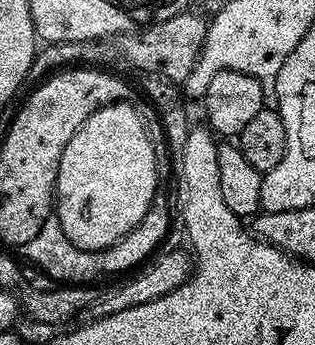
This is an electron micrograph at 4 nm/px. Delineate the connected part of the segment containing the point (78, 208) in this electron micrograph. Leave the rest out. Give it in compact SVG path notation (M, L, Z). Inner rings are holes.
M131 102L107 104L97 109L89 119L73 134L69 146L65 146L65 154L61 154L59 172L55 176L55 195L57 197L57 219L61 230L65 230L65 238L73 242L73 246L81 246L81 250L101 250L113 246L145 214L155 201L155 193L160 187L160 169L155 162L153 146L149 134L145 134L143 119L139 117L138 107Z

